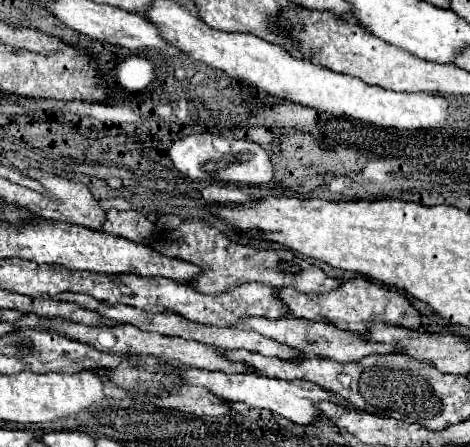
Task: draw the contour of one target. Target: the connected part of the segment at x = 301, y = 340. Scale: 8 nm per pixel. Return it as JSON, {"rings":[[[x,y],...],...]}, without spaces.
{"rings":[[[248,318],[244,322],[240,322],[238,326],[246,328],[246,330],[254,330],[260,332],[272,340],[278,340],[282,344],[288,344],[300,352],[304,352],[306,356],[324,356],[324,358],[332,358],[336,362],[356,362],[362,360],[370,354],[390,354],[396,352],[396,346],[388,346],[388,344],[380,344],[380,342],[368,342],[362,334],[356,332],[348,332],[348,330],[340,330],[330,322],[312,322],[312,320],[300,320],[300,318],[282,318],[282,320],[268,320],[268,318]]]}

